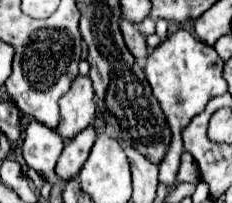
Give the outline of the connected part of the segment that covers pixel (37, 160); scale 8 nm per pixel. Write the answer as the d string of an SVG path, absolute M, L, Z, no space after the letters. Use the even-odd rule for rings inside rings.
M31 120L25 126L23 158L27 166L35 168L37 172L43 172L53 186L63 184L63 180L57 178L55 174L55 164L61 150L63 150L63 140L55 130L47 128L45 124L39 124L37 120Z

